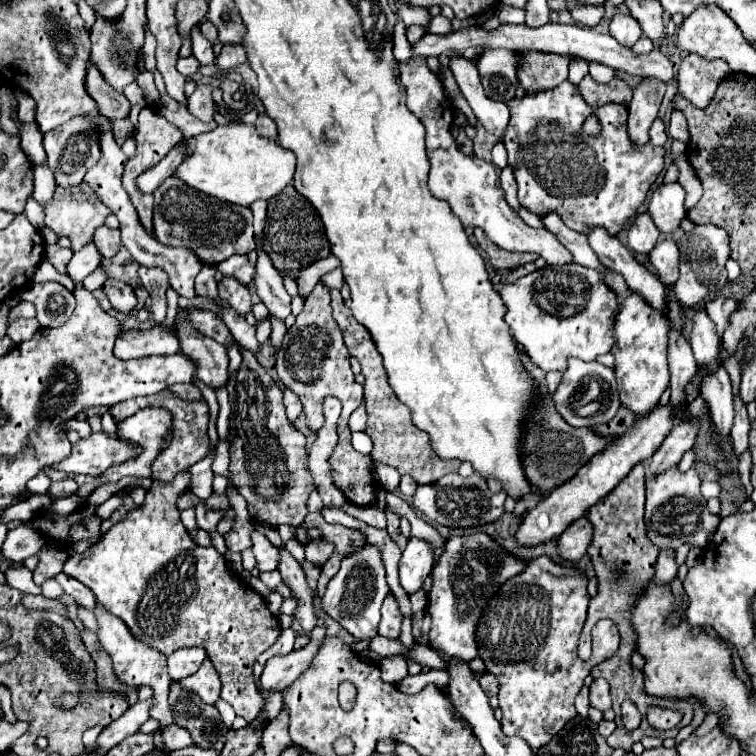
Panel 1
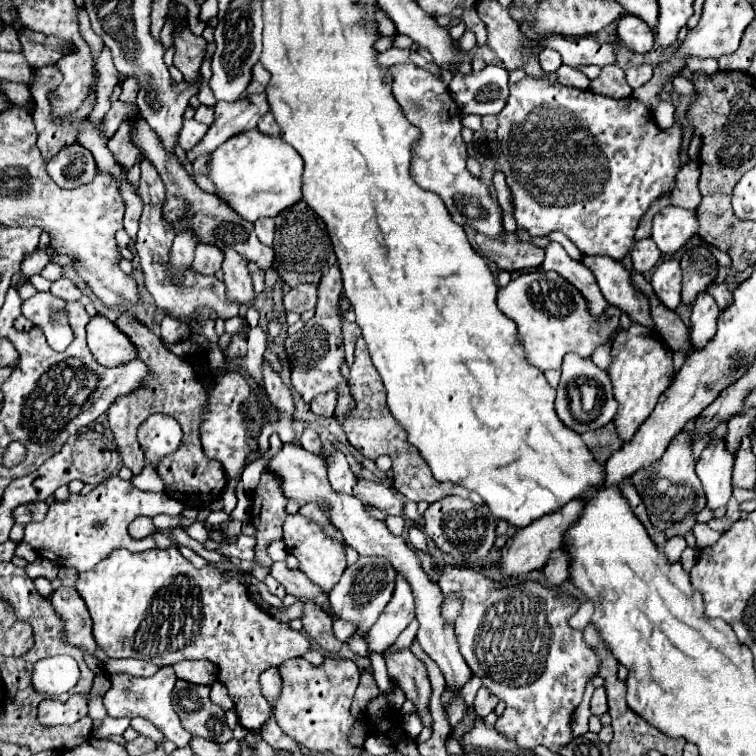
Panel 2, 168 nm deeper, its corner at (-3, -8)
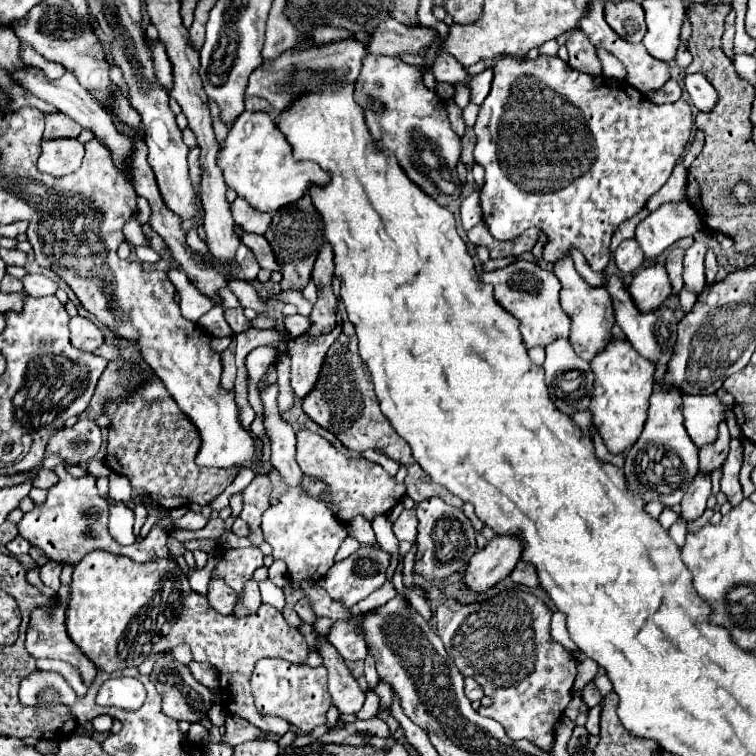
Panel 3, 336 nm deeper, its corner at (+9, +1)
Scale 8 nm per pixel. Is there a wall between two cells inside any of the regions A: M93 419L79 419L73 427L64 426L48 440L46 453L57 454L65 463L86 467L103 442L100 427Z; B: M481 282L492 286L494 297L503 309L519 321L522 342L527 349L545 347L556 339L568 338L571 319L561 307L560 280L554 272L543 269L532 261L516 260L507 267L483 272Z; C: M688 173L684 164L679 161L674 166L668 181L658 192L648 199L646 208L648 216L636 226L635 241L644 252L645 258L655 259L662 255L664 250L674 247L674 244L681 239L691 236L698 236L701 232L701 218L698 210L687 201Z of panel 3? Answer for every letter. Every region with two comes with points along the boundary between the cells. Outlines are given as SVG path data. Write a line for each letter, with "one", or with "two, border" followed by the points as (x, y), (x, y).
A: one
B: one
C: two, border (686, 201), (664, 202), (649, 212)

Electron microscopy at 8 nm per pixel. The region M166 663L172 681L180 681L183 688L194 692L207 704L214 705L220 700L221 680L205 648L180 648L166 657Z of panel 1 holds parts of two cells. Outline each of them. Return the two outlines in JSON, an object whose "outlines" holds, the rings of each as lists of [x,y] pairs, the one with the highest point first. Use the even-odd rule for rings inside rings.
{"outlines":[[[[203,647],[180,648],[166,657],[168,674],[172,681],[181,681],[195,674],[206,659],[208,659],[208,654]]],[[[209,659],[204,660],[203,665],[195,674],[181,679],[180,683],[183,688],[194,692],[198,698],[201,698],[207,704],[214,705],[217,700],[220,700],[221,680]]]]}

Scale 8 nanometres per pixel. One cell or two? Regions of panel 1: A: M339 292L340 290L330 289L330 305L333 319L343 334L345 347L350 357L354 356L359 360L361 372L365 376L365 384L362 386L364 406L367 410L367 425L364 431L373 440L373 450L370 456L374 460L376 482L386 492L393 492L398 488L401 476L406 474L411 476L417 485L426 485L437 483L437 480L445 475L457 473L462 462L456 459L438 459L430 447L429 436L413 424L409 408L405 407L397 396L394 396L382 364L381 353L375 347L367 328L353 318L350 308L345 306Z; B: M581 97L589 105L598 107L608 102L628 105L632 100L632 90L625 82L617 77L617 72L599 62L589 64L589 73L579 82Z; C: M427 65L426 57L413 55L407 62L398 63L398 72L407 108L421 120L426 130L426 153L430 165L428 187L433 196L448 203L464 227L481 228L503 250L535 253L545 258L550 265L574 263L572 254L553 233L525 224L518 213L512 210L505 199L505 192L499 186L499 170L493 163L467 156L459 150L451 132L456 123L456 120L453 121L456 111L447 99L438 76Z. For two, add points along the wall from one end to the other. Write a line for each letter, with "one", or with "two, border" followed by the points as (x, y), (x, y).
A: two, border (374, 461), (388, 463), (401, 475)
B: two, border (588, 74), (599, 82), (609, 81), (616, 75)
C: one

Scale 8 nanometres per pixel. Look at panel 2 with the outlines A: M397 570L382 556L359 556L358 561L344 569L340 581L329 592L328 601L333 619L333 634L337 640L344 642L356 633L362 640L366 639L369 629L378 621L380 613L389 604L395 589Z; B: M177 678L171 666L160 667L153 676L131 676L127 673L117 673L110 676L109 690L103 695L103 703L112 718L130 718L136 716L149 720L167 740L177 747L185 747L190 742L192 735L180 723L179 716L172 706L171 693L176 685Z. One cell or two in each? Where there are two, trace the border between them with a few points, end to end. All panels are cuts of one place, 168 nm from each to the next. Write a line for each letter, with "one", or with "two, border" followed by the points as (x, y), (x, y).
A: two, border (334, 618), (337, 617), (350, 622), (354, 627), (354, 632)
B: one

